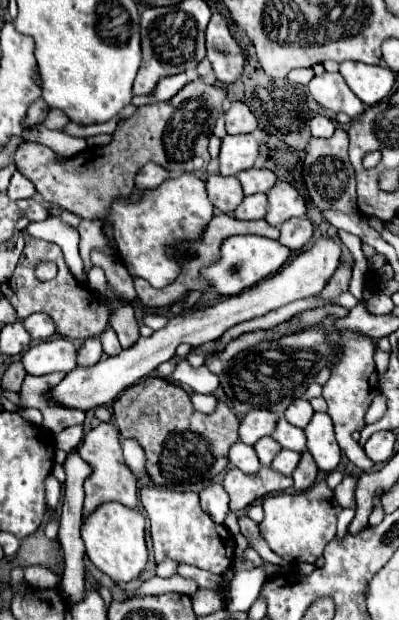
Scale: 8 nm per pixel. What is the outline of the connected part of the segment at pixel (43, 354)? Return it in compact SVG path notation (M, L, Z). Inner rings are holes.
M56 338L32 346L22 356L28 374L42 376L50 372L72 372L76 368L76 346L66 338Z

